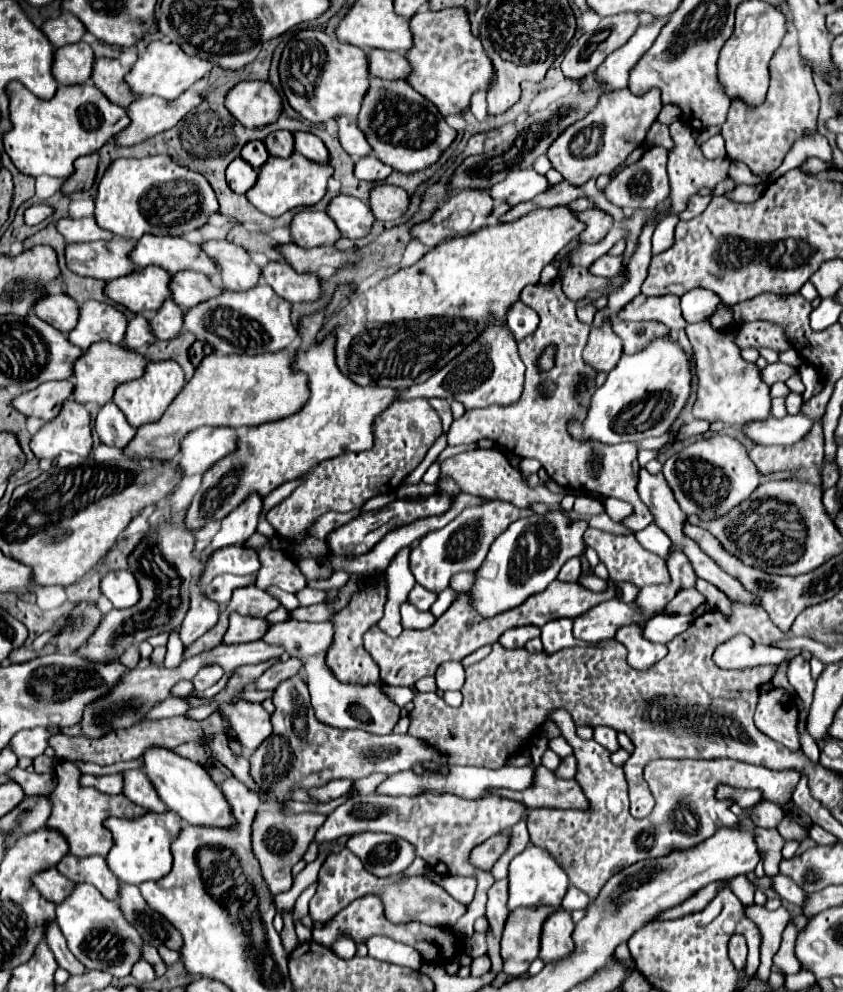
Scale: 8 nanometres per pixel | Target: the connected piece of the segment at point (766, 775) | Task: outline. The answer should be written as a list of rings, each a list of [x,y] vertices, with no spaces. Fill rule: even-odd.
[[[556,710],[552,714],[552,720],[560,726],[562,736],[574,748],[574,756],[578,760],[576,780],[580,782],[586,798],[590,800],[590,810],[586,814],[582,814],[582,810],[530,810],[530,818],[528,818],[530,842],[546,848],[562,864],[562,868],[568,872],[570,884],[580,888],[582,892],[586,892],[590,896],[590,900],[594,900],[600,894],[602,886],[614,874],[618,874],[622,868],[628,868],[628,866],[632,866],[636,862],[642,862],[642,860],[662,858],[662,856],[666,856],[674,850],[686,850],[690,846],[698,846],[700,842],[710,838],[718,828],[736,828],[738,826],[738,816],[730,812],[730,802],[718,802],[714,798],[714,786],[718,786],[718,782],[726,782],[726,784],[738,786],[738,788],[758,788],[762,792],[764,800],[770,800],[770,802],[774,802],[782,808],[786,802],[792,800],[792,794],[794,794],[794,790],[798,786],[798,780],[800,780],[800,776],[794,774],[794,770],[772,772],[772,770],[766,770],[764,766],[750,766],[746,762],[734,762],[730,758],[722,758],[722,760],[658,758],[658,760],[650,760],[650,764],[644,769],[644,779],[652,796],[656,798],[654,814],[650,814],[650,818],[636,820],[628,810],[626,778],[622,774],[622,768],[612,764],[610,752],[594,740],[578,738],[576,724],[566,714],[566,710]]]

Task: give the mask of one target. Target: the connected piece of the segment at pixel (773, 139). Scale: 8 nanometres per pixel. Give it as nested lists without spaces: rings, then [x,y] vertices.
[[[778,48],[770,60],[770,88],[766,102],[754,110],[750,110],[744,102],[732,102],[730,106],[728,120],[722,124],[728,158],[744,162],[758,176],[772,174],[804,130],[814,130],[818,110],[820,96],[814,80],[806,74],[806,66],[802,66],[798,48]]]

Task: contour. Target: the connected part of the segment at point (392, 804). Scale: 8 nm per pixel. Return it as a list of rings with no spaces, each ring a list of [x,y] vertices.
[[[382,794],[354,796],[338,806],[316,834],[316,842],[338,840],[342,836],[354,836],[360,832],[386,832],[396,838],[408,840],[416,848],[416,856],[422,858],[434,872],[446,876],[474,876],[478,890],[488,890],[494,884],[494,876],[470,864],[470,852],[474,846],[486,842],[504,830],[510,830],[520,820],[528,818],[528,808],[490,794],[480,800],[462,800],[454,794],[422,794],[418,798],[392,798]]]

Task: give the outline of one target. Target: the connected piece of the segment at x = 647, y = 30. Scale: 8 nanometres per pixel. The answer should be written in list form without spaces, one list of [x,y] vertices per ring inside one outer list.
[[[654,20],[652,24],[640,24],[634,36],[620,48],[616,48],[596,70],[596,80],[606,82],[610,90],[624,88],[628,84],[630,70],[638,64],[638,60],[644,56],[644,52],[650,50],[656,36],[660,34],[662,26],[666,22]]]

